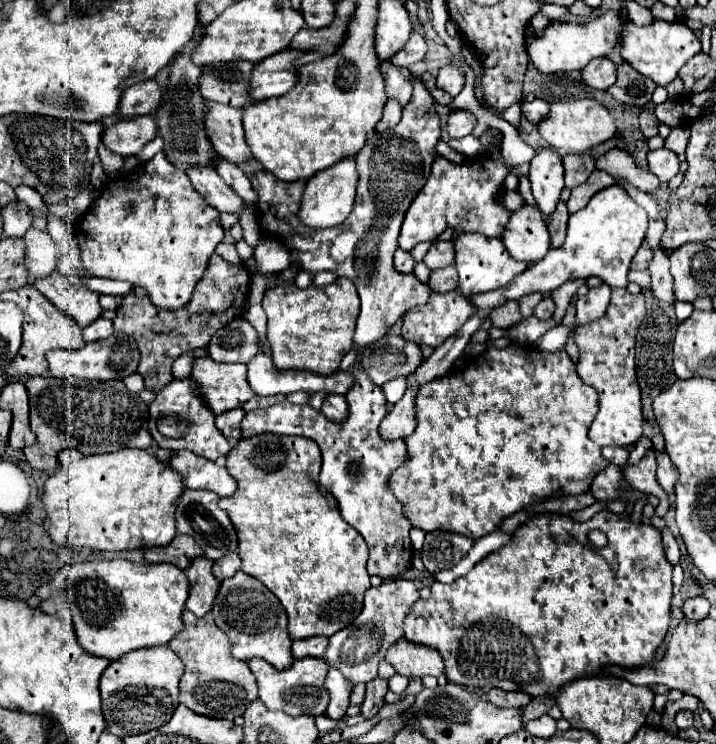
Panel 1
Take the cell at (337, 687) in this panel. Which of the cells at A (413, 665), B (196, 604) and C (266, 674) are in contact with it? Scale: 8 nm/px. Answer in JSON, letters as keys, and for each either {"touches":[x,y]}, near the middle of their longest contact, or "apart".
{"A":"apart","B":"apart","C":{"touches":[327,690]}}

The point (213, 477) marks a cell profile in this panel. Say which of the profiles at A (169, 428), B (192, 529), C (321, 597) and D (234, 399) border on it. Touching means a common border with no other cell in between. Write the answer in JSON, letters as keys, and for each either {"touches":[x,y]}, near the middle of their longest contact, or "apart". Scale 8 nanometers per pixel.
{"A":{"touches":[197,455]},"B":{"touches":[204,489]},"C":{"touches":[233,479]},"D":"apart"}

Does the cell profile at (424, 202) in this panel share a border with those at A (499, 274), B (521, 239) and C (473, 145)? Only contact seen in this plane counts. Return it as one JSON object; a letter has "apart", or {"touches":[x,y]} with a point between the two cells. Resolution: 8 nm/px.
{"A":{"touches":[479,233]},"B":{"touches":[506,224]},"C":{"touches":[474,155]}}

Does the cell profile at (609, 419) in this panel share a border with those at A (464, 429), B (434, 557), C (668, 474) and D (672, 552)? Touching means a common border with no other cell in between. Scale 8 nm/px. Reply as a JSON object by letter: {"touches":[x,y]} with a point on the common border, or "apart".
{"A":{"touches":[597,403]},"B":"apart","C":"apart","D":"apart"}

